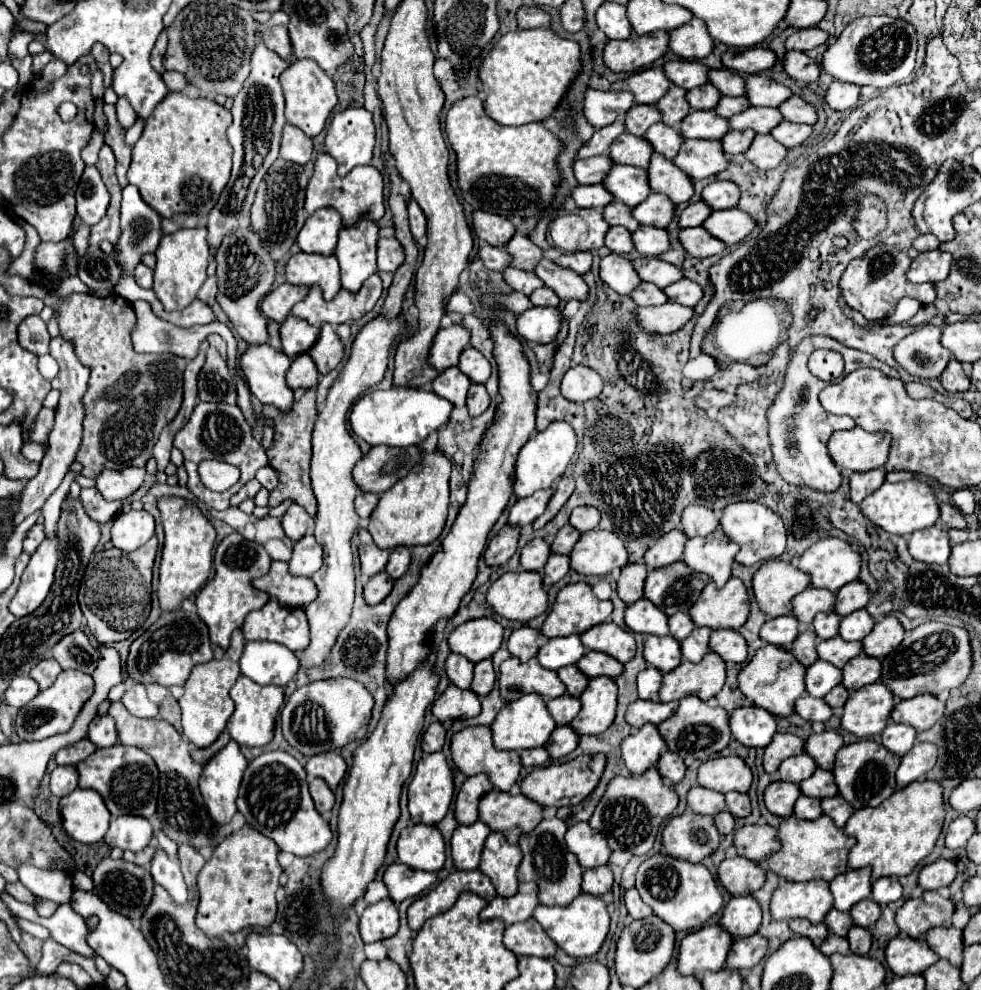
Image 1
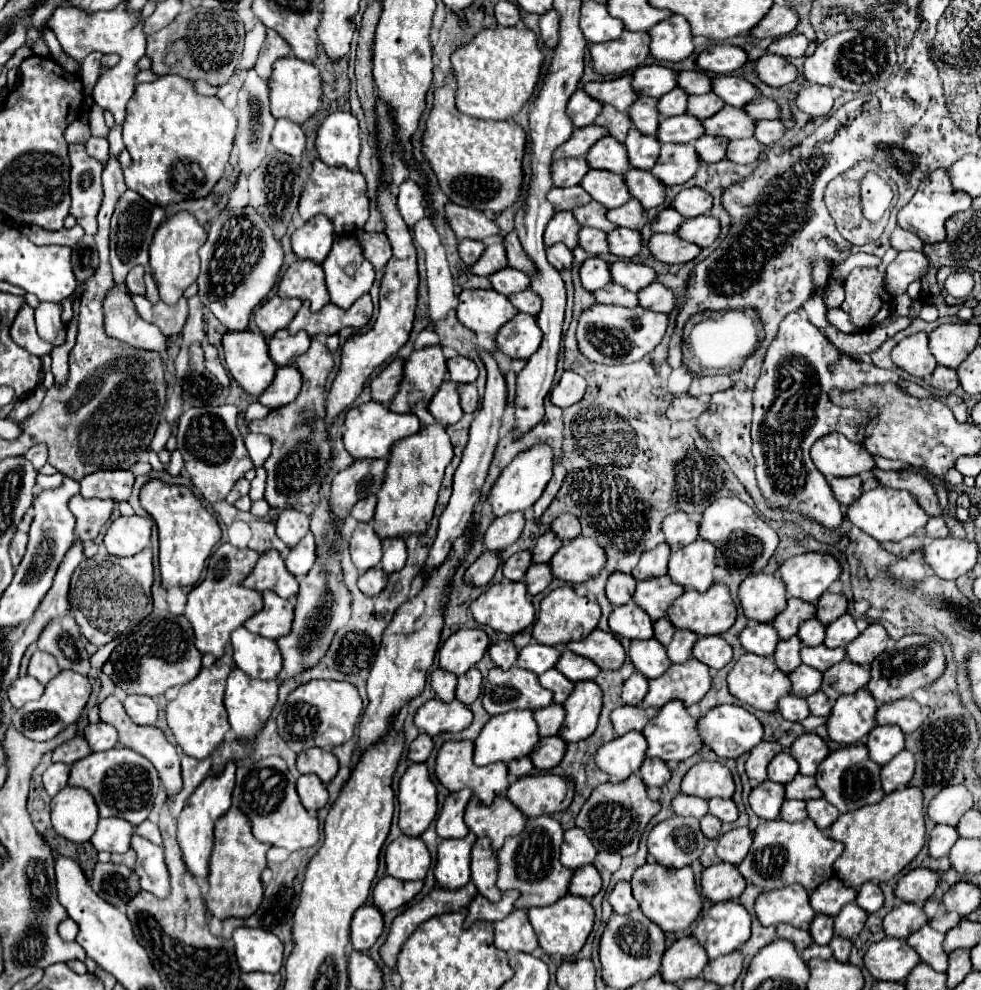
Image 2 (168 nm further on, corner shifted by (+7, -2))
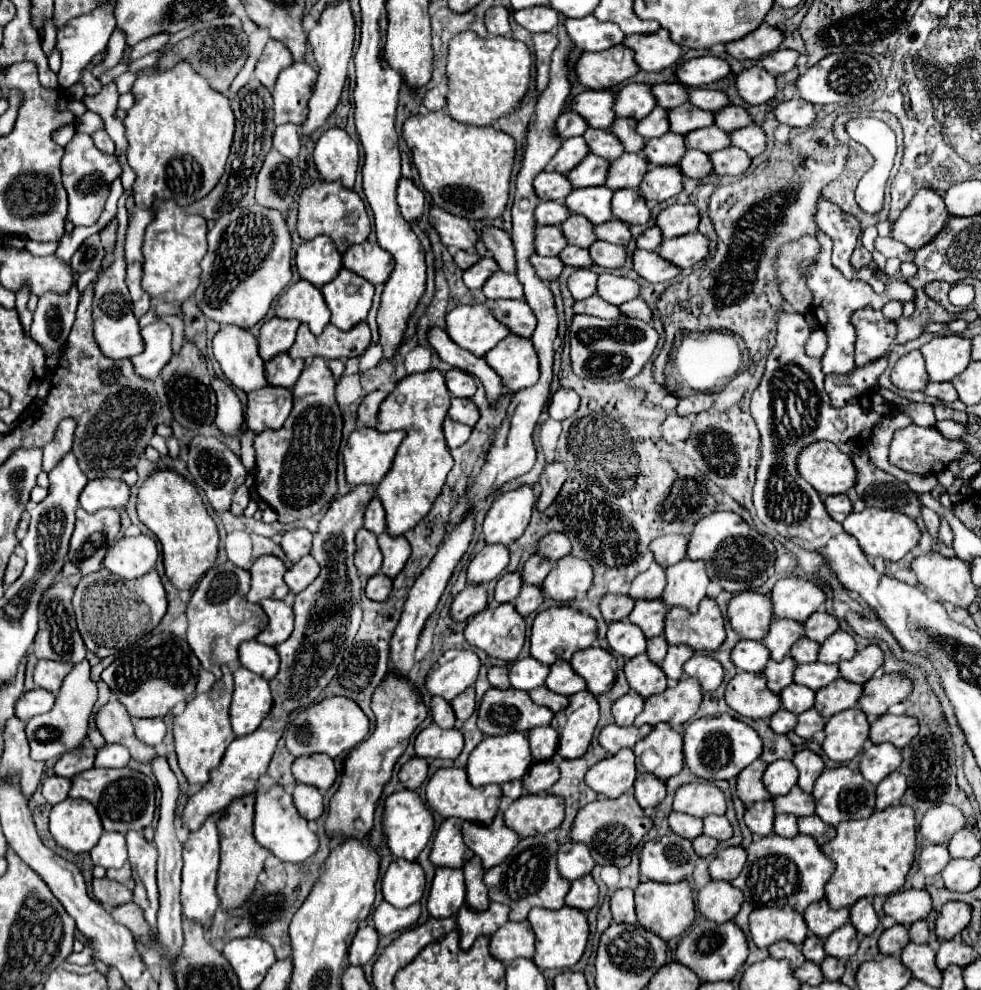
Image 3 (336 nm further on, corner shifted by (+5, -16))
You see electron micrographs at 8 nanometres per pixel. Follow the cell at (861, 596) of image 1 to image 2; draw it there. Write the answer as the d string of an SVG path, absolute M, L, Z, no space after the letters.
M825 592L821 598L819 598L819 604L817 604L817 618L823 622L823 624L831 624L835 622L839 616L843 616L847 612L847 596L845 594L831 594L831 592Z

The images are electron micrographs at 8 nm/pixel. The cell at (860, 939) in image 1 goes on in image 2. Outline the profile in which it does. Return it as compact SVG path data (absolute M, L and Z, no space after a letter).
M835 936L833 942L829 942L829 946L833 948L833 954L835 954L835 958L839 962L847 962L849 960L849 954L851 954L851 948L853 948L853 942L851 940Z

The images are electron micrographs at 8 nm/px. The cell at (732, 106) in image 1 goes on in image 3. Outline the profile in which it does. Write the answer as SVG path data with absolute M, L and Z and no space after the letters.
M687 102L677 108L671 108L667 112L667 118L669 118L669 126L671 126L669 130L675 134L687 134L691 130L713 124L711 112L703 112L701 108L695 108L693 104L687 104Z

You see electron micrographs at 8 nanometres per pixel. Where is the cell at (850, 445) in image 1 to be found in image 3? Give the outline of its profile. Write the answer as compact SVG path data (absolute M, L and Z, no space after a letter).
M813 442L797 456L797 472L821 494L843 494L855 486L855 466L831 442Z

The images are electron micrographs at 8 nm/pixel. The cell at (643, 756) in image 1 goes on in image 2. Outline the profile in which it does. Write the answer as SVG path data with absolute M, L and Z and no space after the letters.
M627 732L625 736L619 736L601 750L597 750L597 766L613 776L615 780L625 780L629 774L637 772L641 762L645 760L647 752L647 740L641 732Z

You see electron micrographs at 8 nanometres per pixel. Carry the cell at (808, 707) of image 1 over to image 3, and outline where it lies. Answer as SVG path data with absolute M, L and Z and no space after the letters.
M779 708L779 712L775 712L775 714L771 716L769 726L771 726L771 730L777 732L777 734L787 734L787 732L791 732L791 730L795 728L795 720L797 720L795 714L787 712L785 708Z

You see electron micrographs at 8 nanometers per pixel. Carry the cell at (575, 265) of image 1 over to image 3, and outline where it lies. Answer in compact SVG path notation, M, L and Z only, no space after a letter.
M533 254L533 256L531 256L531 266L535 268L535 274L537 274L543 282L557 280L559 274L561 274L561 270L563 270L563 264L559 262L557 256L553 256L553 258L545 258L545 256Z

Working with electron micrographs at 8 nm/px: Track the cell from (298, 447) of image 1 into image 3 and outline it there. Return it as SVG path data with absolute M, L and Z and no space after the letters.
M313 358L307 362L305 370L301 372L297 384L291 388L293 394L293 410L279 430L261 432L253 440L255 448L255 490L275 512L281 524L291 524L303 518L317 514L325 508L337 494L337 452L341 444L341 430L343 430L343 416L335 400L335 378L327 366L327 360Z

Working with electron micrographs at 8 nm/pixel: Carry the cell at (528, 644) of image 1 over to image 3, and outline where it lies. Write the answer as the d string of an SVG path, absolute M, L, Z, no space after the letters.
M493 666L493 668L489 668L489 682L491 682L493 688L507 690L511 686L509 678L507 678L507 668L505 666Z

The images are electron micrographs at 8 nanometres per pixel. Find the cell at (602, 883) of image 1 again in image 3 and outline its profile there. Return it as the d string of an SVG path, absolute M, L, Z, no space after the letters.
M585 874L581 878L577 878L575 882L571 882L571 890L565 896L565 904L577 910L591 910L599 900L599 888L595 884L595 880L591 878L591 874Z

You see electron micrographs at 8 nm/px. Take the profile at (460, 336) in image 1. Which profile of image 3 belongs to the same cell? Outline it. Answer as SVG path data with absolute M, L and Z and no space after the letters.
M427 370L415 376L405 376L379 408L376 427L379 431L407 432L399 444L391 472L377 486L377 494L387 512L387 532L391 536L405 534L407 528L413 528L423 516L427 516L445 484L447 472L453 464L443 436L443 420L447 416L449 402L451 394L445 386L443 374L439 370Z

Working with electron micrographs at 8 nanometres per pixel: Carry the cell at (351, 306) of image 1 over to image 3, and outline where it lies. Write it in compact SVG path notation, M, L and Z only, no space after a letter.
M367 322L357 324L349 332L343 332L333 324L327 324L325 330L318 336L309 332L305 324L301 324L297 330L297 338L289 348L289 356L301 358L301 360L315 356L321 356L327 360L333 360L333 358L347 360L353 356L361 356L367 350L369 342L371 342L371 332Z

